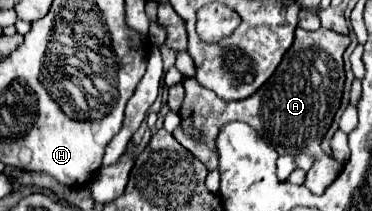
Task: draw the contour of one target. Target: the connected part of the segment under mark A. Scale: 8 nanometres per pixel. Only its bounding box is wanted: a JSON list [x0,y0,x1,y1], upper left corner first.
[173,28,349,194]

